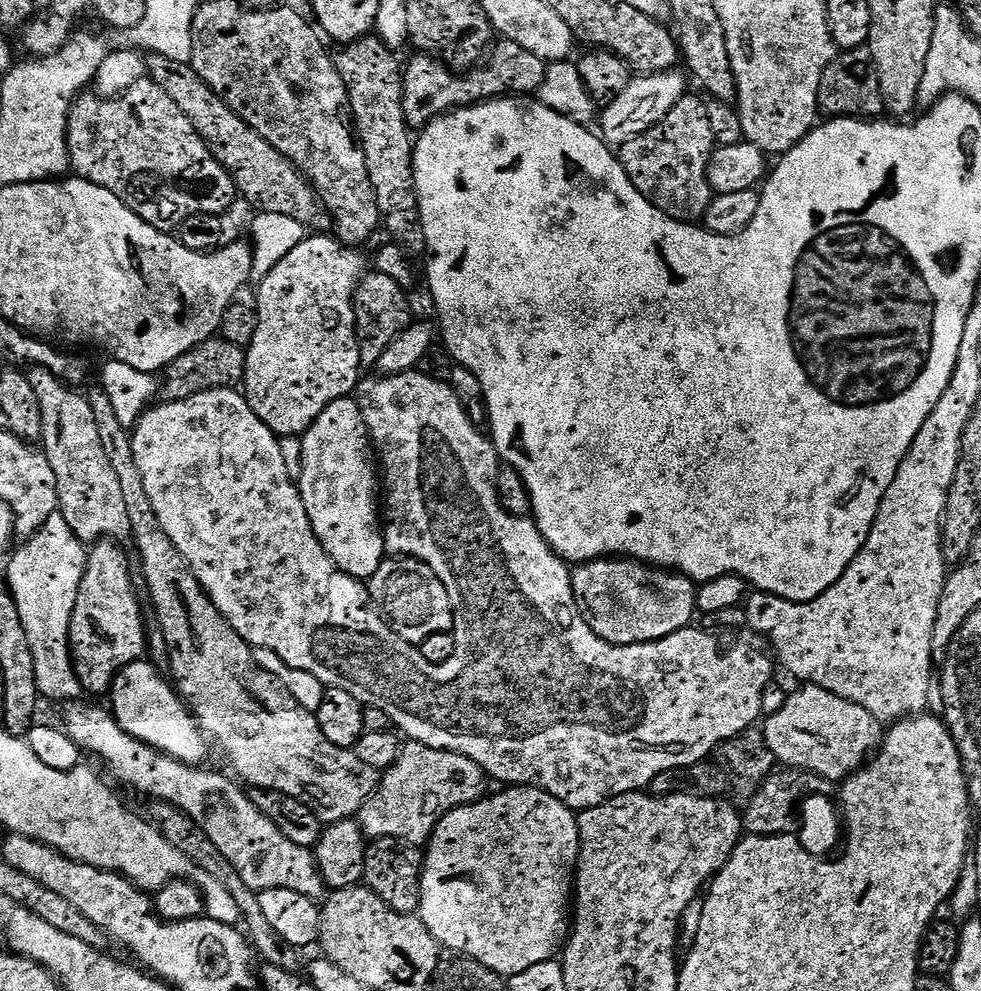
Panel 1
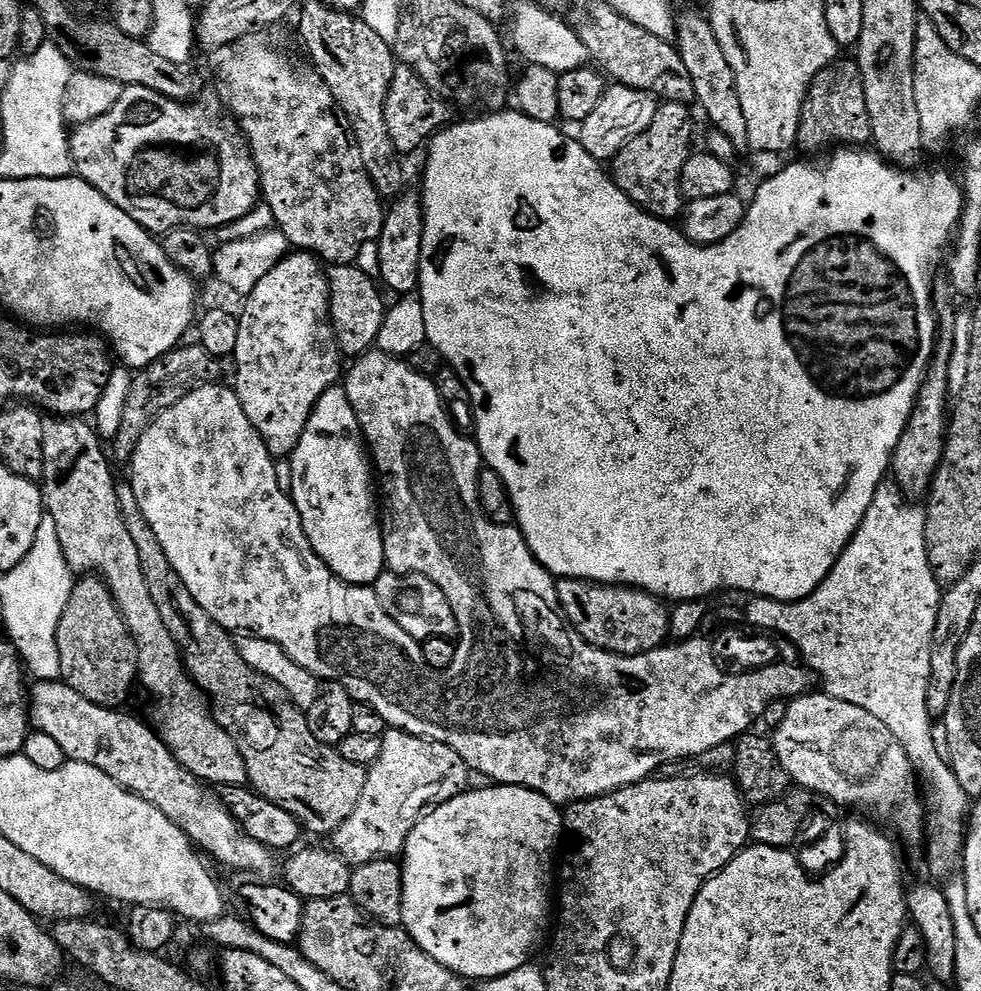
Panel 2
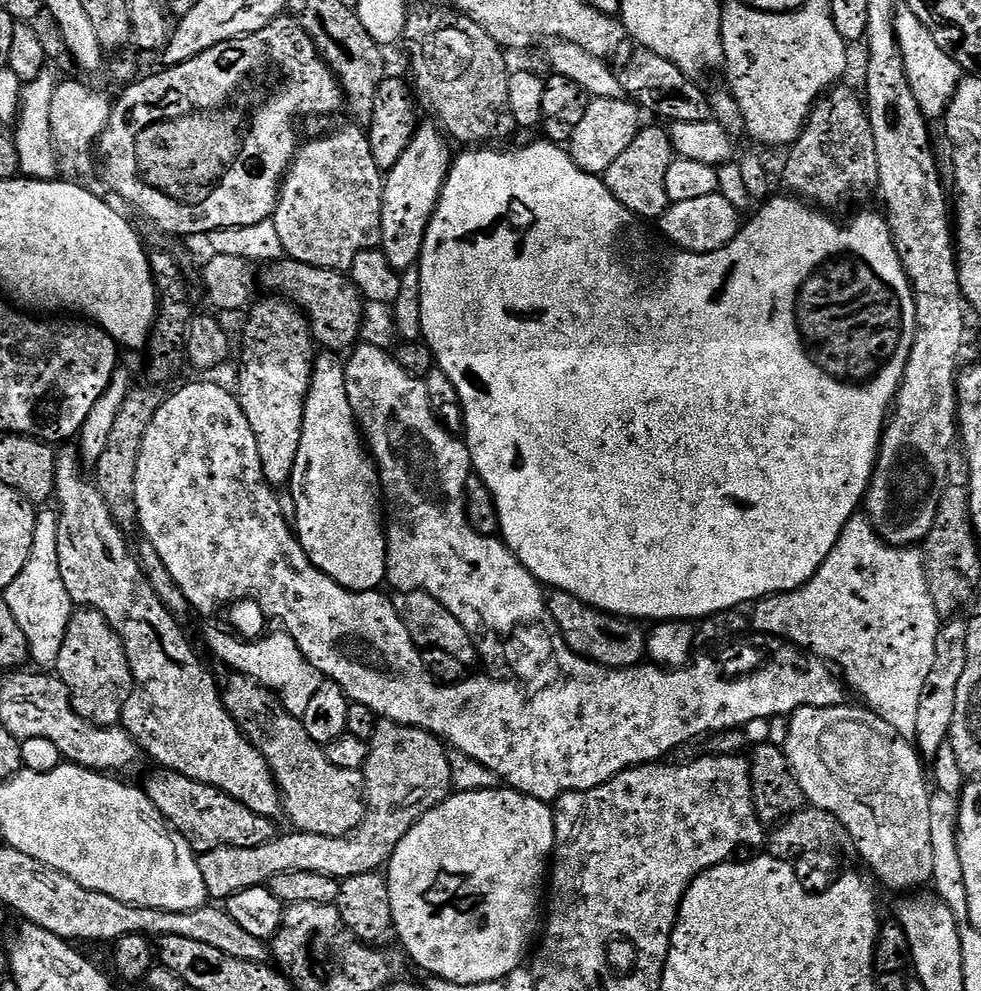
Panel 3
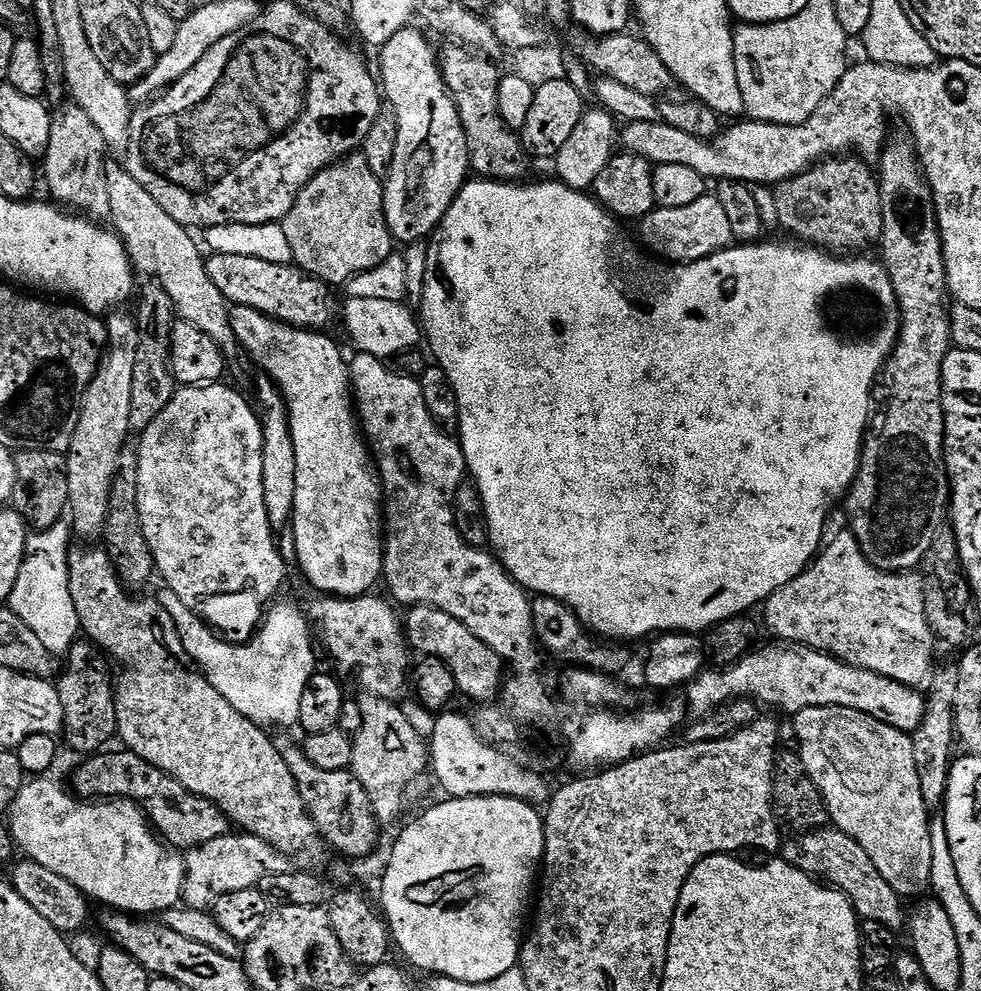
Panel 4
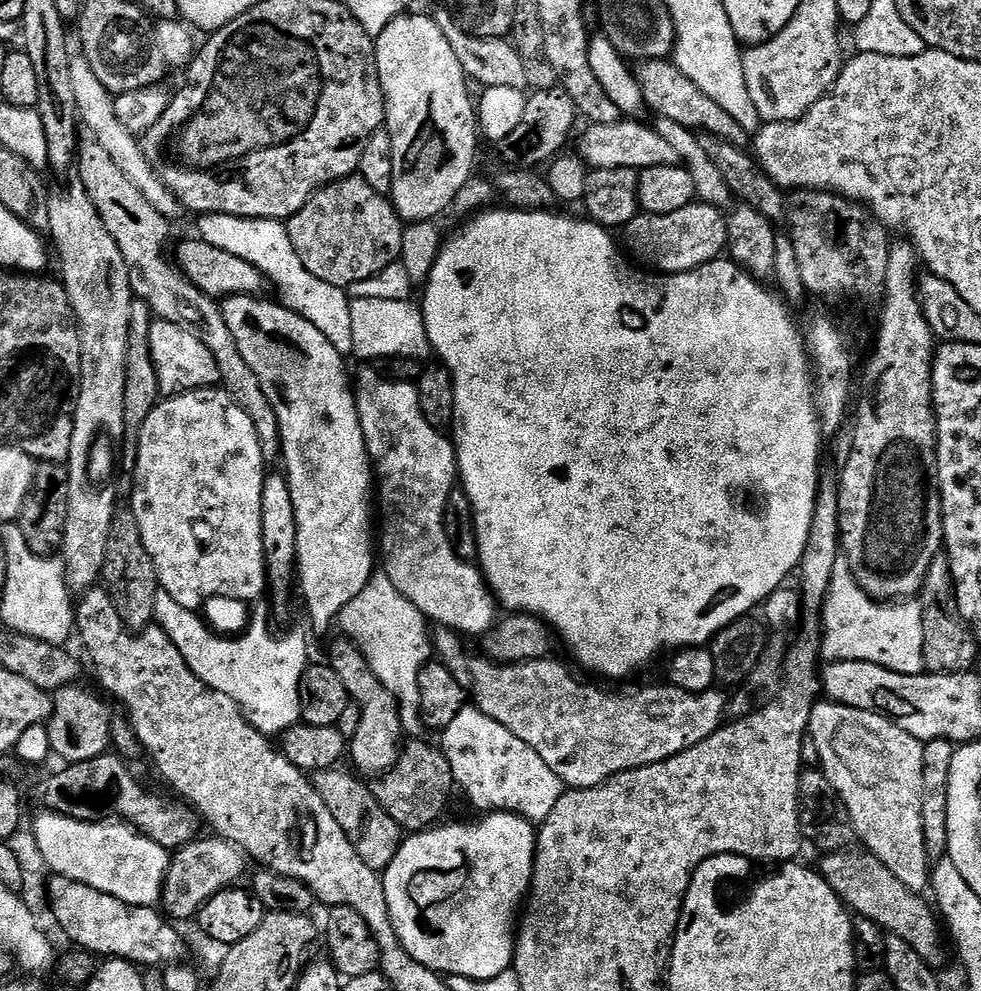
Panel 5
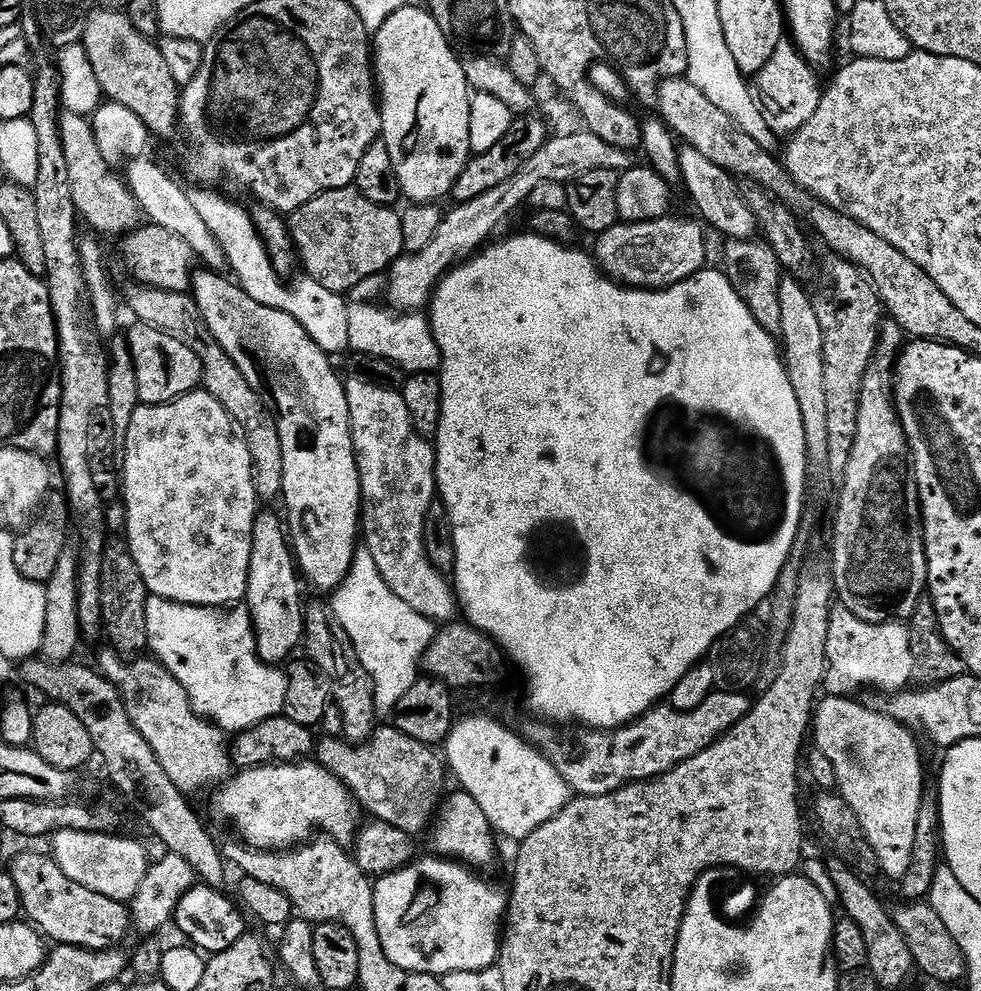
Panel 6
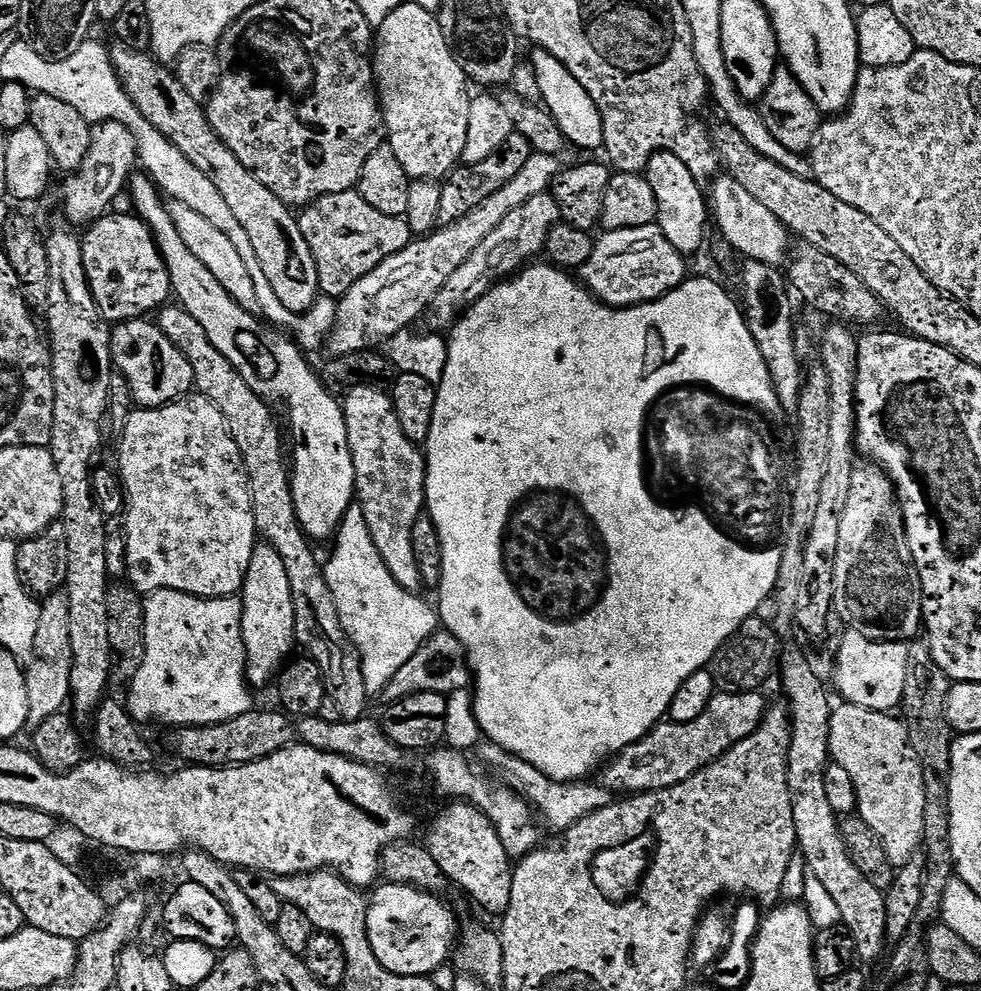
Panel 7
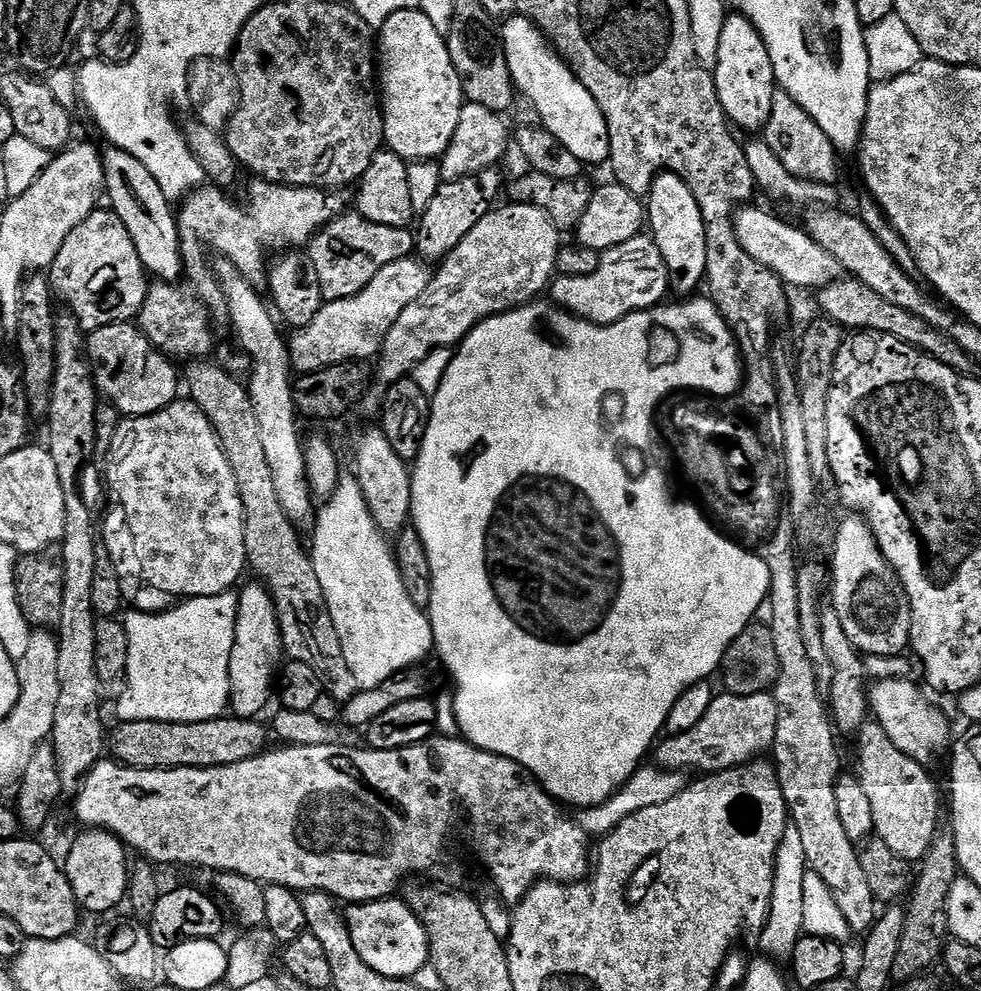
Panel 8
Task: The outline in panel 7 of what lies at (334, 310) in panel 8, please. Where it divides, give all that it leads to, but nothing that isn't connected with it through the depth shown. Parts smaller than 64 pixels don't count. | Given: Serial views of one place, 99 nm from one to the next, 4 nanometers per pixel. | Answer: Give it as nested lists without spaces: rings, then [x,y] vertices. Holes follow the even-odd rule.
[[[533,154],[526,162],[526,166],[522,166],[522,170],[518,174],[514,174],[514,178],[510,178],[510,182],[506,182],[506,186],[502,186],[502,190],[490,194],[490,198],[486,198],[486,202],[482,202],[477,208],[471,208],[458,222],[439,227],[429,235],[413,239],[412,243],[406,245],[401,252],[386,258],[386,262],[382,262],[382,266],[370,270],[370,274],[366,274],[366,278],[358,278],[358,282],[354,282],[354,286],[350,286],[347,294],[337,303],[336,321],[332,327],[332,334],[326,341],[327,351],[332,351],[333,357],[367,352],[383,345],[390,337],[398,335],[399,332],[409,331],[413,327],[411,324],[419,316],[421,319],[427,313],[438,290],[442,290],[442,286],[446,286],[446,282],[450,282],[454,270],[458,270],[458,266],[462,266],[462,262],[466,262],[466,258],[470,258],[470,254],[474,254],[474,250],[478,250],[478,246],[482,246],[482,241],[501,222],[512,211],[518,210],[518,206],[530,202],[530,198],[538,198],[551,189],[552,181],[562,171],[560,162],[554,156]]]

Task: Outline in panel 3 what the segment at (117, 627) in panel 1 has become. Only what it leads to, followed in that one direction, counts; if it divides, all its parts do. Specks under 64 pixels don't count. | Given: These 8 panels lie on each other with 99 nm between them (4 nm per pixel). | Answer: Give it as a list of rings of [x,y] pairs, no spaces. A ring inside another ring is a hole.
[[[77,607],[73,611],[62,650],[58,650],[55,675],[68,687],[76,713],[99,728],[111,728],[121,723],[126,702],[136,687],[122,638],[106,622],[106,618],[93,608]]]

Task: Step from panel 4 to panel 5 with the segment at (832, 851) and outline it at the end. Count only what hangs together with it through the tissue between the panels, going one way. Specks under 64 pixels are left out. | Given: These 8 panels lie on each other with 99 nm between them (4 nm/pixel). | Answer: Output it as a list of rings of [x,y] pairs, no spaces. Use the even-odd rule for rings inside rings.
[[[867,850],[856,851],[827,853],[823,857],[824,861],[818,864],[821,878],[856,916],[870,918],[870,922],[874,922],[887,935],[896,936],[906,942],[906,946],[912,947],[918,958],[933,966],[939,966],[944,960],[944,944],[940,941],[942,930],[933,905],[929,901],[928,905],[923,900],[923,895],[902,886],[902,882],[898,882],[898,878],[894,878],[894,874],[890,874],[890,870],[882,866],[882,862],[878,862],[874,853]]]

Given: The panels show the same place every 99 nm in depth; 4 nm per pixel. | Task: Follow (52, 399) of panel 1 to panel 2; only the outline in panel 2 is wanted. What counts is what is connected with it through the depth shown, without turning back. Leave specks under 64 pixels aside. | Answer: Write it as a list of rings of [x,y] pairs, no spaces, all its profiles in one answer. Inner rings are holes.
[[[84,418],[45,419],[42,454],[44,455],[42,491],[46,512],[54,518],[54,526],[58,526],[58,542],[62,542],[62,552],[66,562],[72,567],[73,573],[99,576],[110,590],[118,610],[123,614],[126,626],[138,650],[139,683],[141,685],[144,683],[145,690],[152,695],[152,700],[156,703],[154,727],[160,734],[160,741],[172,751],[174,758],[178,758],[178,762],[182,762],[182,766],[186,766],[186,770],[190,770],[205,784],[209,786],[247,785],[246,762],[238,750],[235,738],[212,716],[212,709],[208,707],[204,693],[197,688],[192,677],[185,672],[184,658],[180,655],[180,648],[174,642],[170,630],[166,630],[166,622],[162,622],[162,614],[158,614],[158,606],[154,606],[150,586],[146,586],[146,578],[142,574],[142,562],[138,559],[138,549],[130,538],[130,530],[126,530],[126,522],[122,522],[122,510],[118,506],[116,493],[118,480],[117,477],[112,477],[112,468],[108,465],[109,457],[106,455],[105,445],[97,435],[95,427]]]

